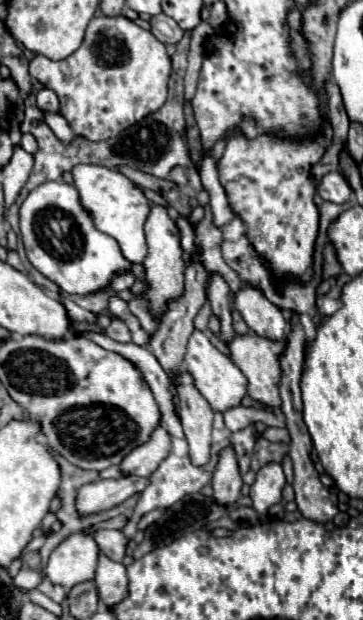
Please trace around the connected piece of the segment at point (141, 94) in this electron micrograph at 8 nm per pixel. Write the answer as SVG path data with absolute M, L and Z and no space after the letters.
M126 16L92 18L82 46L60 62L46 56L34 56L30 62L30 76L58 94L60 116L64 116L76 136L88 140L118 136L128 126L156 112L166 102L170 72L172 64L166 46Z

